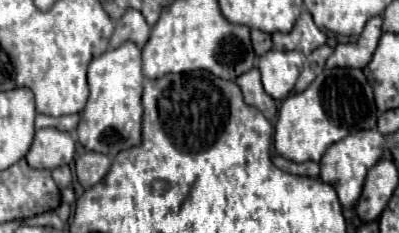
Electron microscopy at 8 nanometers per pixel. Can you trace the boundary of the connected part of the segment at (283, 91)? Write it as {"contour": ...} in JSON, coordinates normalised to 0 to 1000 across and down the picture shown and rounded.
{"contour":[[[674,219],[649,245],[649,305],[664,391],[684,425],[714,425],[764,270],[764,236],[749,219]]]}

